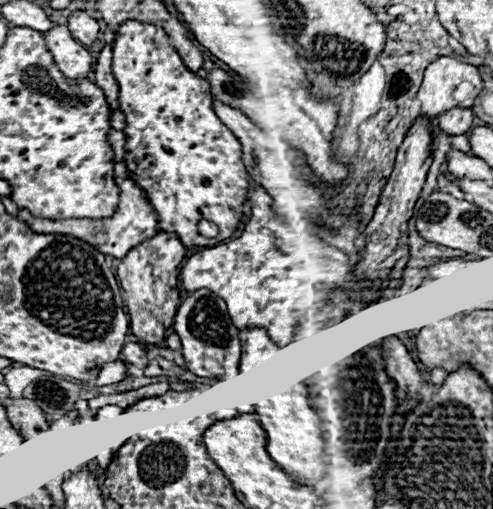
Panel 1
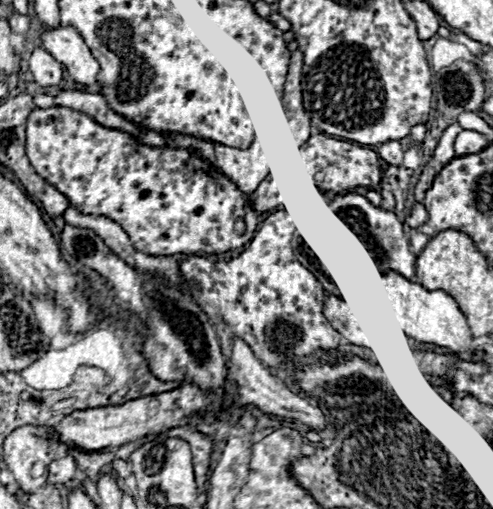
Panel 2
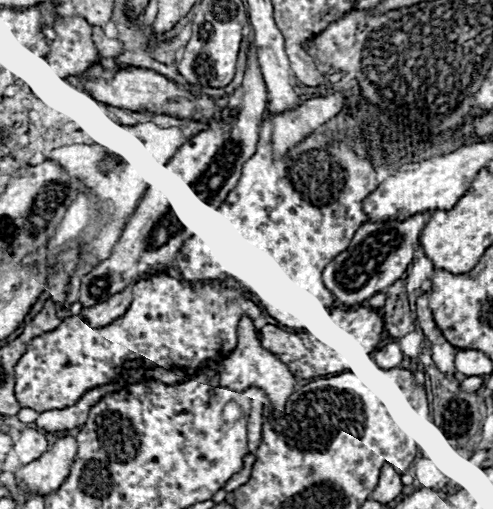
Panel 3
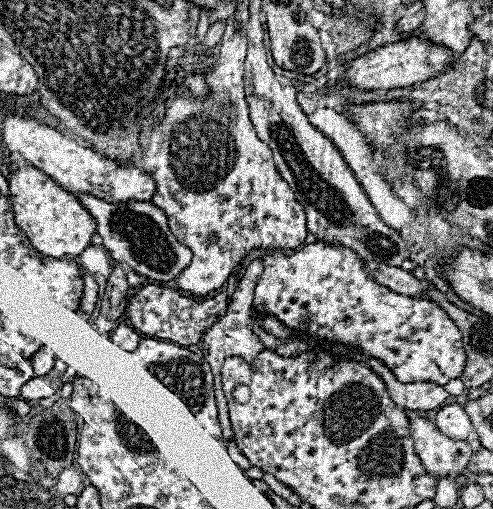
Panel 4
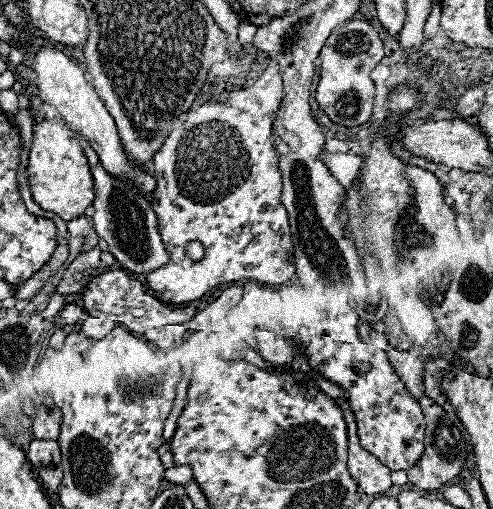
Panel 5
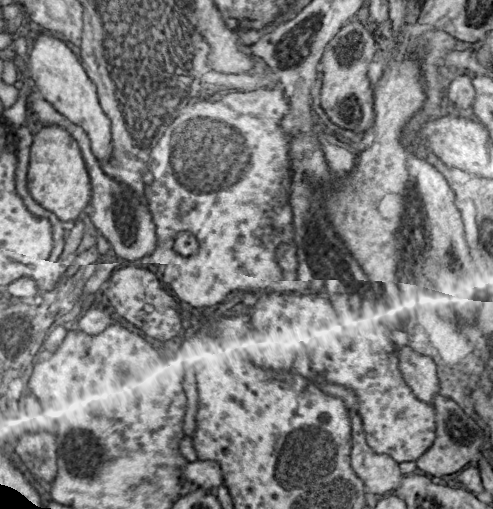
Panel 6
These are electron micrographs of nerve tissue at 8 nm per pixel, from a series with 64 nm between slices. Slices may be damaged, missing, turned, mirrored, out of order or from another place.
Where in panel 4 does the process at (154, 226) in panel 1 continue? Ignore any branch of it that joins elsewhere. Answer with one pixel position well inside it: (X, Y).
(234, 336)

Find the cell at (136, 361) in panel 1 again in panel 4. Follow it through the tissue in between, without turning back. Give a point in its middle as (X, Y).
(125, 339)

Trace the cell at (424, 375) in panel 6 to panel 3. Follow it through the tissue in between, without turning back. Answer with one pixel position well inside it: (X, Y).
(97, 316)

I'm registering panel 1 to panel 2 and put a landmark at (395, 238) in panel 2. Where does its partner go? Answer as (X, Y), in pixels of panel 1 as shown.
(212, 369)

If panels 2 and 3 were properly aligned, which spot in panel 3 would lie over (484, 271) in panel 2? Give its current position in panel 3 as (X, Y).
(490, 232)

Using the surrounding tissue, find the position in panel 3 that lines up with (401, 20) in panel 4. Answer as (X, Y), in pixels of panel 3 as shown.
(108, 38)

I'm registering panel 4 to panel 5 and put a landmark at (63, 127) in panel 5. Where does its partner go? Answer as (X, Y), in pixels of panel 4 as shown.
(41, 176)

